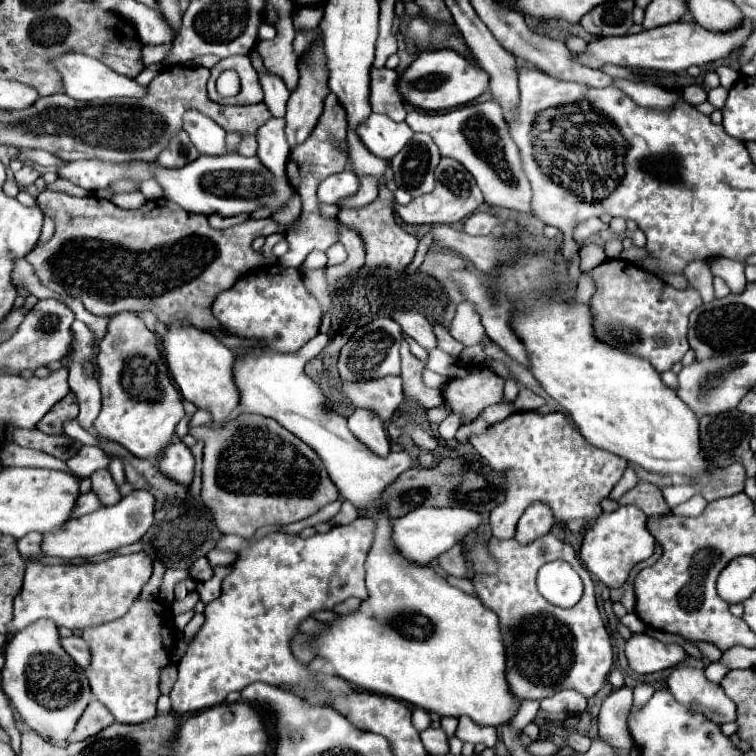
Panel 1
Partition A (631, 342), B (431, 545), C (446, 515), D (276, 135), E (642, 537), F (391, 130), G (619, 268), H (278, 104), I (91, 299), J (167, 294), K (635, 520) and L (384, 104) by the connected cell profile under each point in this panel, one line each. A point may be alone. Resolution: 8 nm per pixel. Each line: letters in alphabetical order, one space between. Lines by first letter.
A G
B C
D
E K
F
H
I J
L

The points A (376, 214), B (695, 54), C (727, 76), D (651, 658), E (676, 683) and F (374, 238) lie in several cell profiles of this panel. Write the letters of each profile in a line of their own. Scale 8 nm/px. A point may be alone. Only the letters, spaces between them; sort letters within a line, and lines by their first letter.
A F
B
C
D
E

